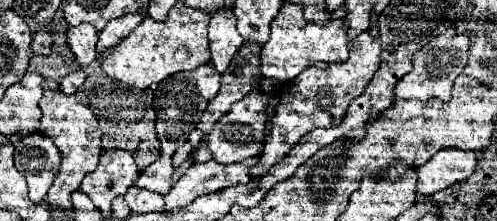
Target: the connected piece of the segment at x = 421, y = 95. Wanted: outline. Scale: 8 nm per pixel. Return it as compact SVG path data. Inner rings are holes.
M448 28L444 34L436 36L430 40L430 44L426 44L424 48L420 48L414 56L414 70L404 76L398 84L396 84L396 98L416 98L416 100L430 100L430 98L440 98L444 102L448 102L452 98L452 84L456 80L456 76L464 70L464 66L468 64L468 52L470 52L470 38L468 32L458 34L456 28Z

